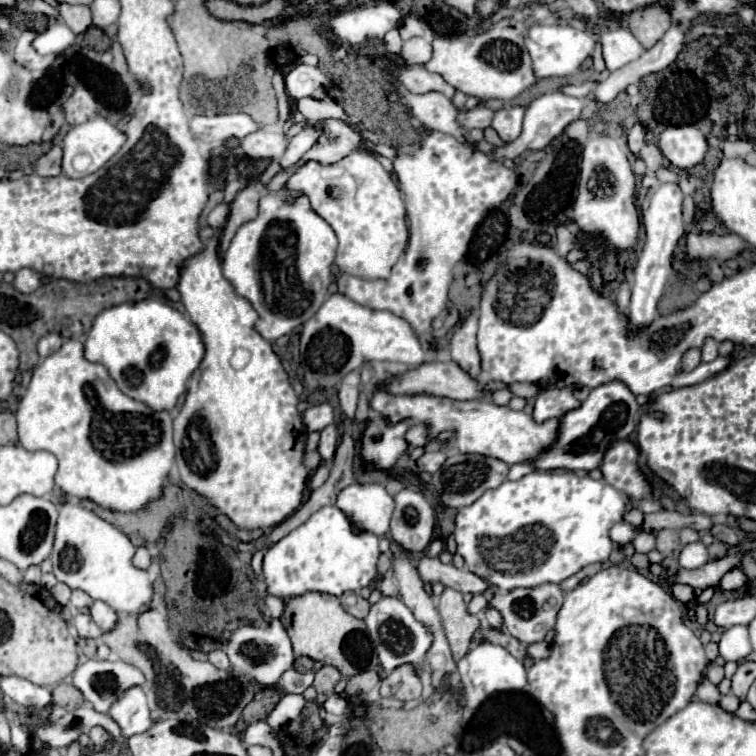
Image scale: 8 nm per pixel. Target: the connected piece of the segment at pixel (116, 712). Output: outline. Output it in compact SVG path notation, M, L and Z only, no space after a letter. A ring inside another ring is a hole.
M139 687L127 689L109 709L109 717L121 727L123 739L129 739L137 733L145 733L153 725L149 717L147 697Z

